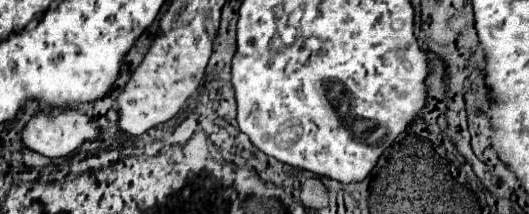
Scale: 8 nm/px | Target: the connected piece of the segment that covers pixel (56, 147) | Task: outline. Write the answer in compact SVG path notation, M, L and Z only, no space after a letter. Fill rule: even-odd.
M69 108L53 110L53 112L37 112L21 130L21 142L25 148L43 154L43 156L67 156L73 150L77 150L83 142L95 142L101 138L101 128L89 120L85 112L77 112Z

